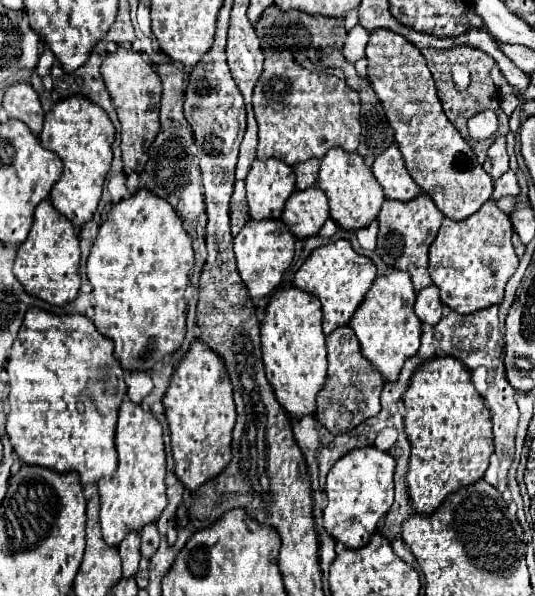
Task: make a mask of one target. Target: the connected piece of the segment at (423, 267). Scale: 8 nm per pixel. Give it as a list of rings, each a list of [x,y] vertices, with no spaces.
[[[421,191],[415,199],[411,199],[411,203],[395,203],[395,199],[385,199],[377,221],[377,253],[381,255],[381,259],[391,267],[407,271],[411,275],[415,291],[421,291],[423,287],[431,285],[431,277],[427,271],[427,253],[443,221],[443,213],[437,211],[435,203],[431,203],[431,197],[425,191]]]

